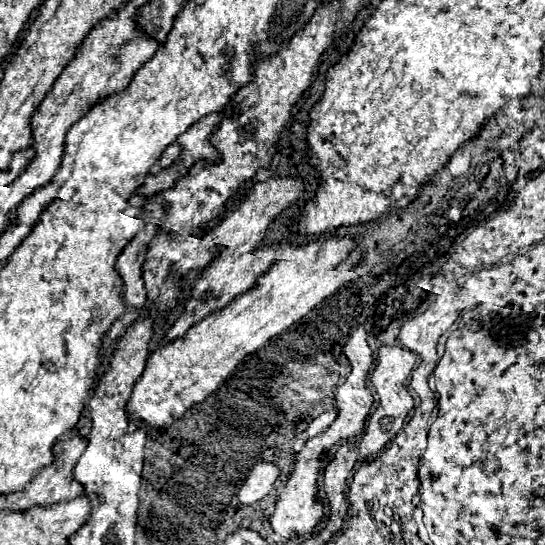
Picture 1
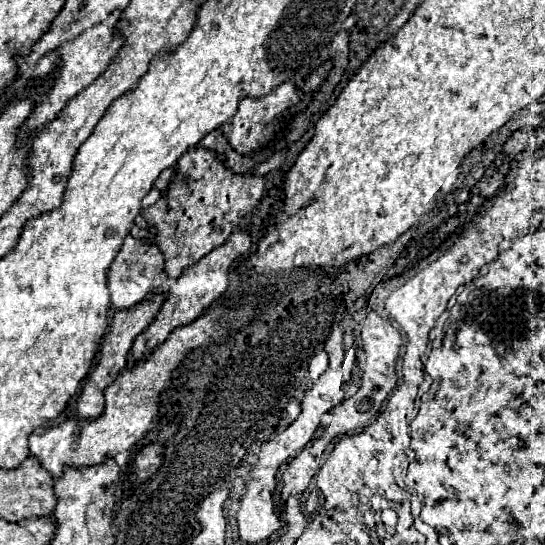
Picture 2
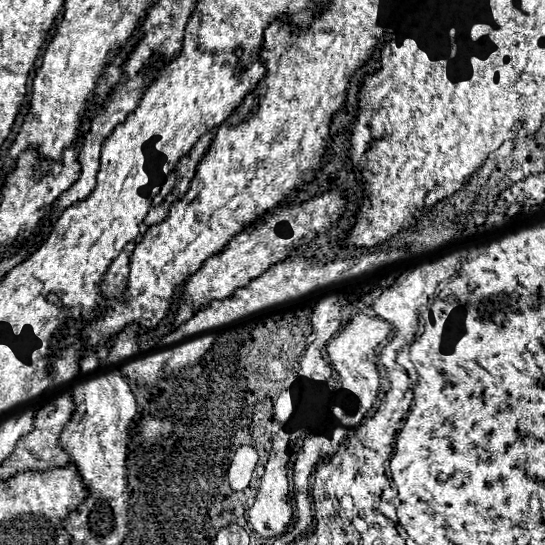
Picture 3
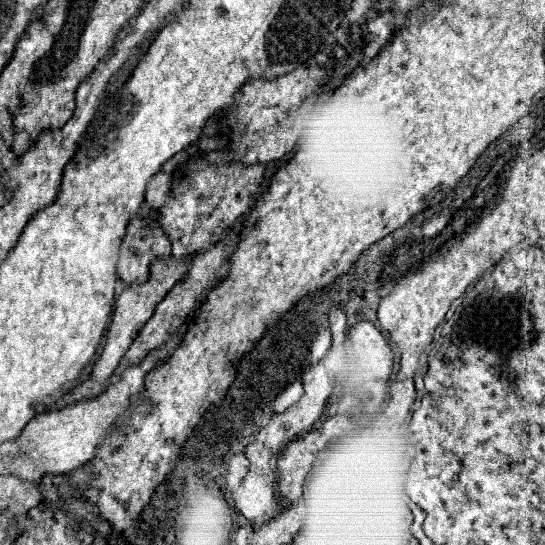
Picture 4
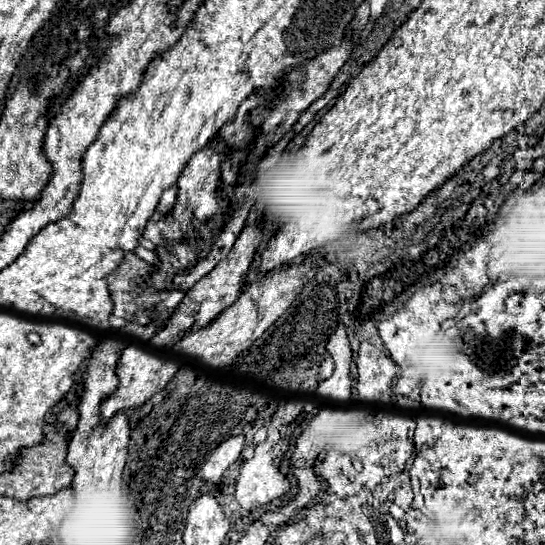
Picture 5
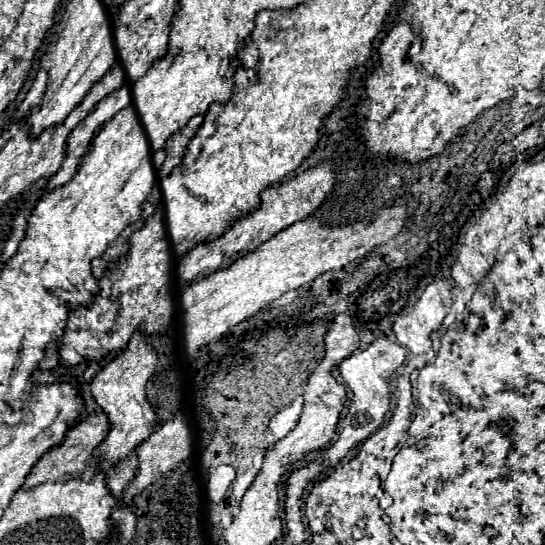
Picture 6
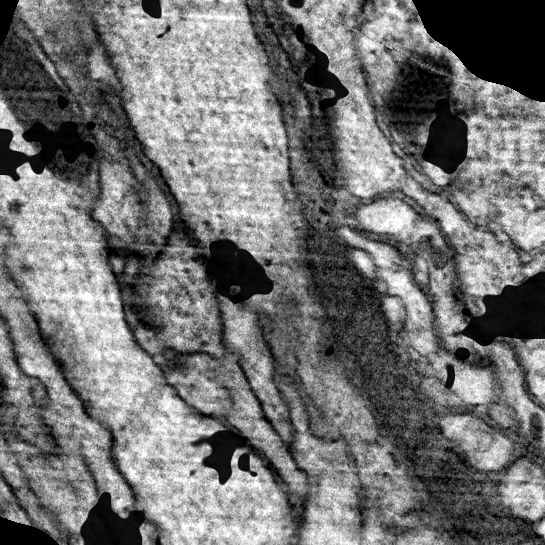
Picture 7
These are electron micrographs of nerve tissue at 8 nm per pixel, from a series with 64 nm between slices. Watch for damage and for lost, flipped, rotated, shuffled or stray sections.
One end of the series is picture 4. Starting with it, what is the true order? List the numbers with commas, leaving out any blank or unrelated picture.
4, 7, 2, 5, 1, 3, 6

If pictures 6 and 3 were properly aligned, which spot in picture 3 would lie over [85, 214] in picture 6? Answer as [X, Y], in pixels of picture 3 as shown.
[100, 225]

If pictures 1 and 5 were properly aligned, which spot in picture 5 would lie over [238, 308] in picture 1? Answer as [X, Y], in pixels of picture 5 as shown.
[228, 316]

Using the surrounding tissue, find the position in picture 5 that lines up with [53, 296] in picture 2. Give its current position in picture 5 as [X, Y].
[57, 301]

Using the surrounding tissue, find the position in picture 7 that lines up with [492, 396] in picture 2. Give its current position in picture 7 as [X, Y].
[488, 139]

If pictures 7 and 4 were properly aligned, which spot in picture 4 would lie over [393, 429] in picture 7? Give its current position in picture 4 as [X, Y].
[184, 449]

